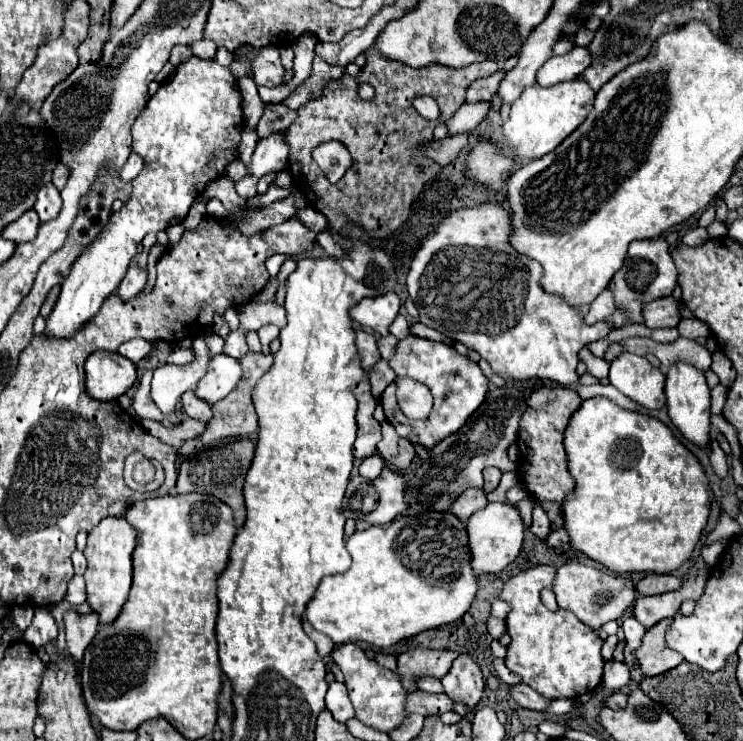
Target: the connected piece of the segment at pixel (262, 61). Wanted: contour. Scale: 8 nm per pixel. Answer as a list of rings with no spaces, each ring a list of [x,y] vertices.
[[[275,46],[269,48],[261,48],[259,56],[253,58],[253,70],[251,76],[255,80],[257,86],[281,86],[283,84],[283,76],[285,76],[285,68],[281,64],[279,58],[279,50]]]

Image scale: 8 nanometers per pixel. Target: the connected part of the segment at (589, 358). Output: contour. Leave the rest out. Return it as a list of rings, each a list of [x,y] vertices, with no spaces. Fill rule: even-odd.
[[[583,348],[583,350],[579,352],[579,358],[587,364],[587,372],[591,372],[593,376],[597,376],[599,380],[601,380],[601,378],[607,378],[609,364],[607,364],[605,358],[597,358],[597,356],[593,356],[591,350],[587,350],[587,348]]]

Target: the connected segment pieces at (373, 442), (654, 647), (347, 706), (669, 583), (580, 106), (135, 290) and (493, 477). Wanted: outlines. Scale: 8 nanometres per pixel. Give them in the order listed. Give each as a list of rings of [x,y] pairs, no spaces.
[[[363,378],[355,386],[351,386],[351,390],[359,402],[359,408],[357,408],[357,440],[353,444],[353,456],[363,460],[363,458],[369,458],[375,454],[377,442],[381,440],[381,426],[373,418],[373,410],[375,410],[377,400],[371,394],[371,386],[369,386],[367,378]]]
[[[661,620],[641,638],[641,646],[635,650],[635,658],[645,676],[657,676],[683,662],[683,656],[665,644],[665,630],[671,620]]]
[[[341,682],[329,684],[325,704],[327,704],[327,710],[333,714],[333,718],[337,722],[347,722],[347,720],[351,720],[355,716],[353,704],[351,704],[351,700],[347,696],[347,688]]]
[[[647,574],[643,580],[639,580],[635,586],[637,594],[641,596],[657,596],[657,594],[665,594],[671,590],[677,590],[681,584],[679,578],[675,576],[663,576],[663,574]]]
[[[581,78],[559,82],[549,88],[533,84],[525,88],[521,98],[515,100],[515,104],[511,106],[511,116],[503,124],[505,142],[515,148],[517,152],[515,156],[521,158],[543,156],[555,150],[579,124],[585,122],[587,114],[593,108],[593,100],[595,100],[595,92]]]
[[[135,262],[129,266],[121,286],[117,288],[117,294],[123,298],[123,300],[129,300],[133,298],[135,294],[139,294],[143,288],[145,288],[145,282],[147,282],[147,270],[139,268]]]
[[[485,468],[485,472],[483,472],[483,480],[485,480],[483,490],[485,490],[485,492],[493,492],[493,490],[499,486],[501,470],[499,470],[499,468]]]

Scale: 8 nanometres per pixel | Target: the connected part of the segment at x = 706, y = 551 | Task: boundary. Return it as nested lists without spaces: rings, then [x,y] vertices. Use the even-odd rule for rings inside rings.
[[[715,542],[715,544],[711,544],[711,546],[705,546],[703,550],[701,550],[701,556],[703,556],[703,560],[709,564],[709,566],[715,566],[715,562],[719,560],[719,554],[723,552],[723,544],[721,542]]]

